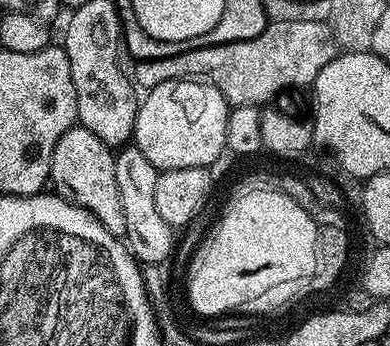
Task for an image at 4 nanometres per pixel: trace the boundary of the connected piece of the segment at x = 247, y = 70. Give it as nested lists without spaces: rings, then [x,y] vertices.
[[[280,17],[268,22],[266,29],[249,41],[215,43],[212,47],[192,45],[185,53],[177,53],[177,57],[138,60],[134,64],[133,82],[136,88],[150,89],[165,81],[201,81],[219,90],[231,107],[259,107],[270,104],[278,91],[294,83],[310,88],[317,73],[321,73],[336,54],[336,41],[324,23],[289,21]]]

